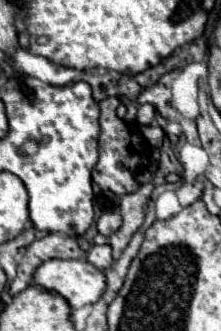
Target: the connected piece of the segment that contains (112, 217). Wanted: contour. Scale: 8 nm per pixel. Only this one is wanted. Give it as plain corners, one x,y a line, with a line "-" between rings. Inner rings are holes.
104,212
96,222
98,232
104,236
110,236
112,232
116,232
120,228
120,224
122,224
122,218
118,212

